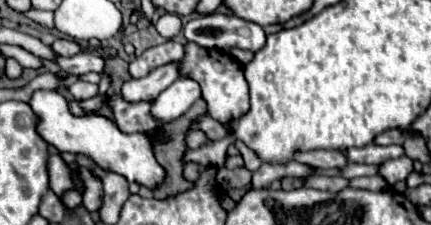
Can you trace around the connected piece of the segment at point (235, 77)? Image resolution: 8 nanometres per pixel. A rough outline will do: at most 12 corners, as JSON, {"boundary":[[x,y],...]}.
{"boundary":[[186,42],[178,74],[220,124],[250,110],[244,66]]}

